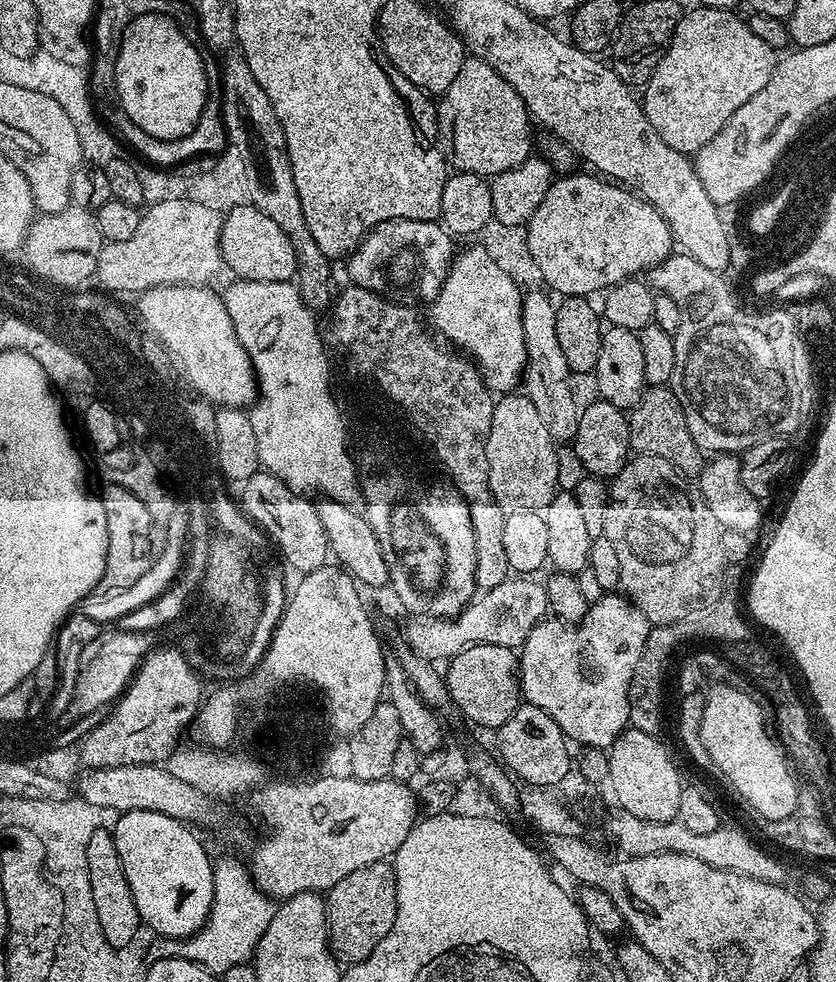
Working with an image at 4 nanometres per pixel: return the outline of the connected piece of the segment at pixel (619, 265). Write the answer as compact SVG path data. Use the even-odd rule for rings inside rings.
M596 174L588 175L592 176L564 176L561 180L560 177L553 179L550 190L546 190L546 198L542 198L542 206L538 206L538 210L534 210L534 214L530 217L526 225L529 252L538 266L543 283L553 293L560 292L559 295L561 297L582 296L588 298L593 295L591 292L597 292L597 294L603 293L616 284L620 284L623 280L631 280L639 277L641 274L647 273L648 269L658 266L666 257L673 255L674 252L672 228L666 222L666 218L662 218L662 214L658 214L658 210L654 210L654 206L650 202L646 202L642 197L637 196L635 192L607 178L601 178Z

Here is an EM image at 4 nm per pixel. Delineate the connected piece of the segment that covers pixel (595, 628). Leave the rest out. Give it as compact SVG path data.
M605 594L595 601L589 607L588 615L583 622L565 622L560 618L544 618L537 623L529 636L526 638L523 647L519 649L518 659L520 661L520 690L523 699L527 703L538 706L538 710L546 710L546 714L550 714L550 718L554 718L554 722L558 722L558 726L563 730L569 741L580 743L584 748L602 748L609 749L612 743L620 737L620 733L629 727L628 715L630 714L630 702L628 695L630 694L630 682L634 678L634 670L638 666L638 658L642 658L642 646L646 646L646 638L649 630L648 619L646 614L642 614L642 610L638 610L632 605L631 600L620 594Z

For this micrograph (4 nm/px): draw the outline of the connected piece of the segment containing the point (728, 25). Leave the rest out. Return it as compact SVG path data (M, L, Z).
M697 6L693 12L685 11L678 22L678 30L674 30L674 38L662 62L658 62L654 74L643 85L642 103L646 118L650 126L658 130L662 142L666 142L666 146L674 150L694 154L702 146L706 146L706 142L710 142L710 138L714 138L714 134L718 134L718 130L726 126L734 110L750 102L750 98L754 98L754 94L758 94L758 90L762 90L762 86L770 82L770 74L774 74L777 49L766 46L766 42L762 42L762 38L758 38L758 34L750 30L747 19L739 20L736 15L732 10L703 6Z

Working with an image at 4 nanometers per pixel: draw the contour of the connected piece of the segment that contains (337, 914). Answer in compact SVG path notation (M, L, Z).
M379 860L362 870L346 874L326 893L326 922L328 923L328 947L341 965L351 966L370 958L390 932L398 910L398 894L395 886L395 870L391 863Z

